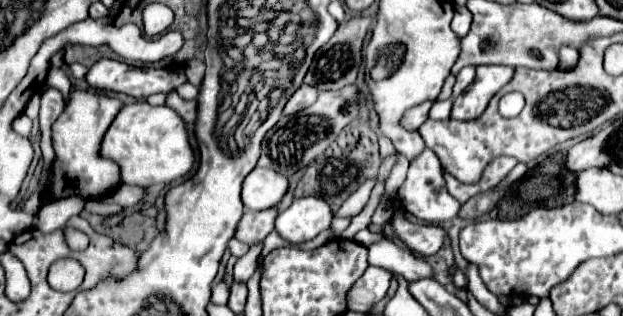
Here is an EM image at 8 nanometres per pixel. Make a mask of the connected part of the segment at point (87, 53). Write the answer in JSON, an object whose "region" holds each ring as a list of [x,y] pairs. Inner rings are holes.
{"region":[[[67,46],[65,48],[65,62],[67,64],[73,64],[73,62],[81,62],[83,66],[91,66],[95,60],[99,60],[101,56],[107,56],[107,58],[119,58],[113,50],[109,50],[107,46],[101,46],[101,48],[89,48],[89,46]]]}

